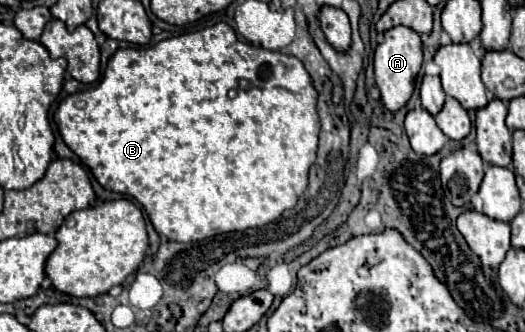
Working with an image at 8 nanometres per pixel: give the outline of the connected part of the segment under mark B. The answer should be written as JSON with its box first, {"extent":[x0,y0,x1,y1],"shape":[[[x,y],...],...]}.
{"extent":[54,23,320,243],"shape":[[[218,23],[202,31],[164,39],[156,43],[154,47],[118,49],[108,61],[102,81],[94,89],[74,93],[68,99],[64,99],[54,113],[54,121],[58,123],[58,129],[66,145],[82,159],[82,163],[92,171],[92,175],[104,189],[132,195],[148,213],[158,235],[168,237],[170,241],[186,243],[186,241],[200,241],[206,237],[214,237],[220,233],[262,227],[274,221],[276,217],[280,217],[286,209],[292,209],[296,205],[298,197],[306,191],[310,165],[314,165],[316,161],[318,133],[320,133],[316,99],[318,99],[318,91],[314,89],[314,83],[300,59],[292,55],[284,55],[280,51],[268,51],[268,49],[244,43],[236,39],[236,33],[230,25]]]}

